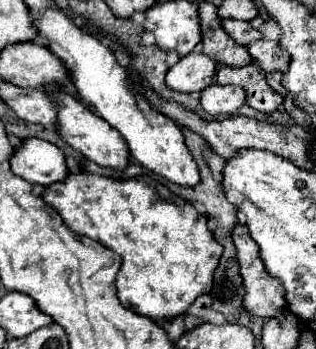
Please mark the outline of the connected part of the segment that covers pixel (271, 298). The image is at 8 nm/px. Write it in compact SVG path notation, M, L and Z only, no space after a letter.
M237 224L235 230L233 230L233 242L235 242L235 248L237 248L237 262L239 262L239 272L241 272L241 278L243 278L243 288L245 288L245 310L253 316L259 316L259 318L265 318L265 320L271 320L271 318L277 318L277 316L283 316L287 312L287 300L285 300L285 290L281 286L279 280L273 280L265 268L263 268L263 262L259 258L259 248L255 244L255 240L249 236L247 232L247 226L243 224Z

